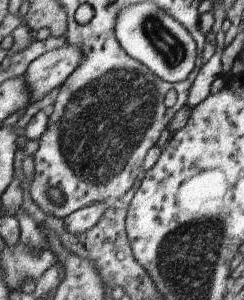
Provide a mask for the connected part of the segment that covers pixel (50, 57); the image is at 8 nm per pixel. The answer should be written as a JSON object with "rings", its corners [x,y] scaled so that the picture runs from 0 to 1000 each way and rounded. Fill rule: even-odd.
{"rings":[[[299,147],[197,170],[119,213],[90,250],[127,293],[127,343],[168,333],[209,300],[246,297],[340,200],[332,160]]]}

